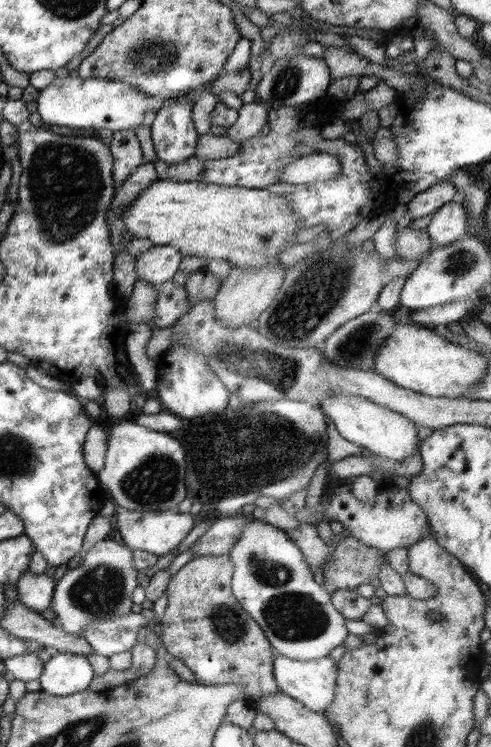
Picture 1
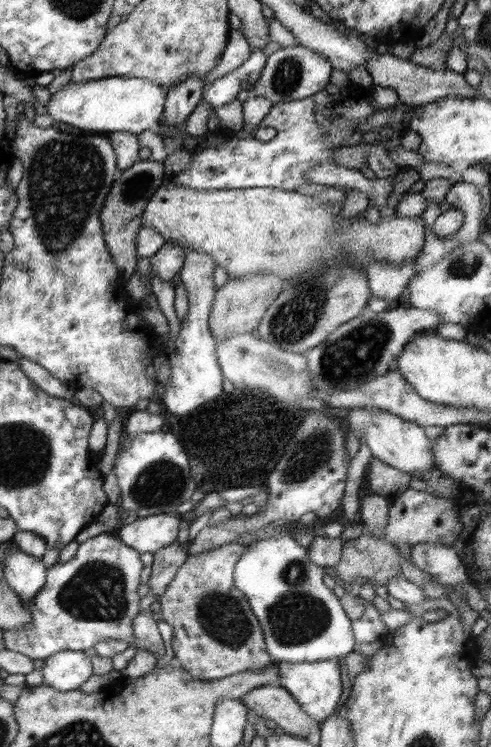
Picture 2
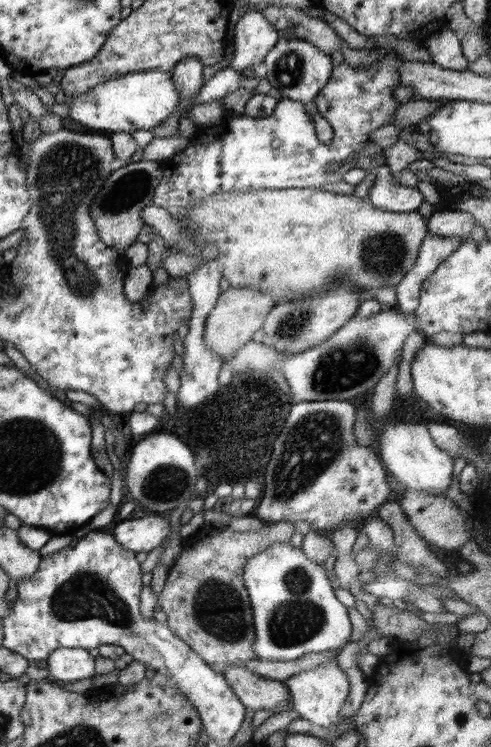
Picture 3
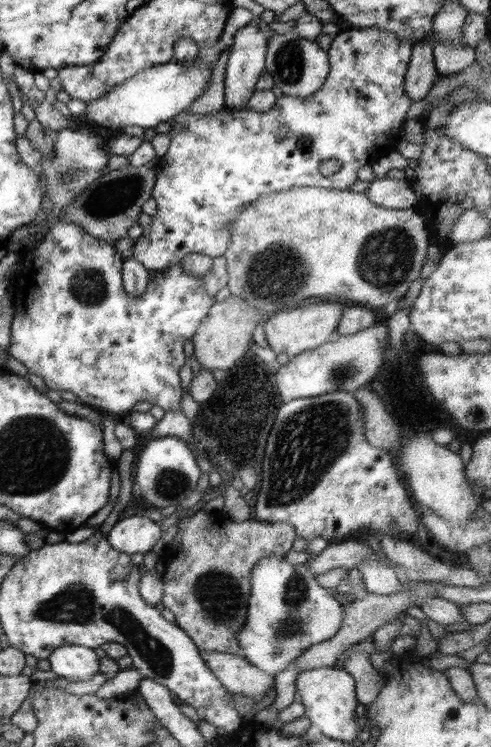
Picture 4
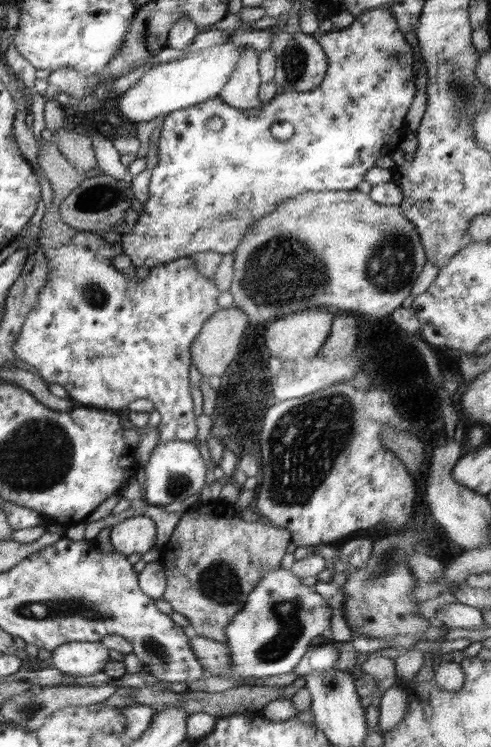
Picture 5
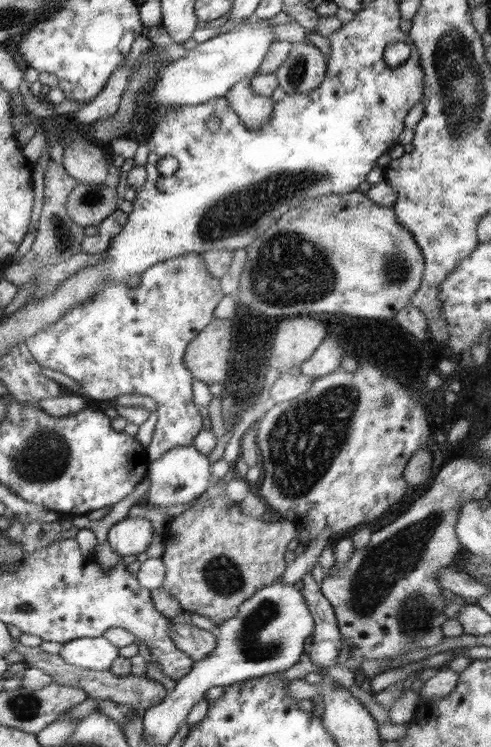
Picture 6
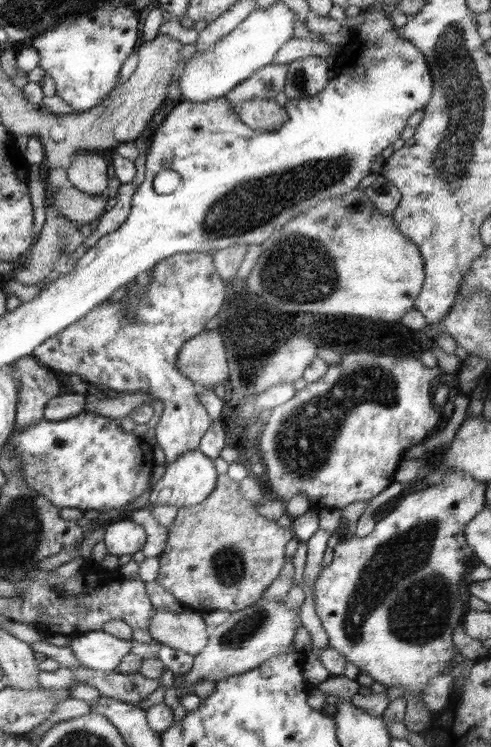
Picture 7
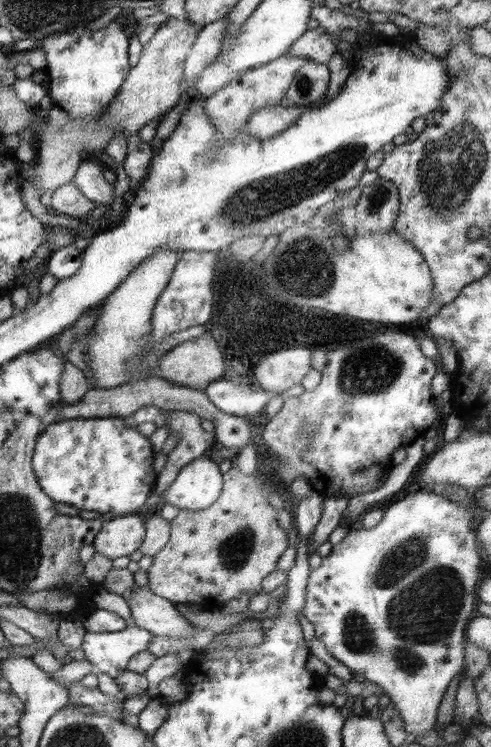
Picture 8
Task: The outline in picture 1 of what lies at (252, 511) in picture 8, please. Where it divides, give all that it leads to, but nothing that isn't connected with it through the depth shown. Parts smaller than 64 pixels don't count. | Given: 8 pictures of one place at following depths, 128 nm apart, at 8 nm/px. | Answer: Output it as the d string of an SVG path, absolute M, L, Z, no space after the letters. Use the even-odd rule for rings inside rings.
M198 556L180 568L169 580L168 604L159 625L160 640L168 653L181 660L194 675L198 684L204 686L236 683L243 688L243 698L256 702L260 697L276 694L279 690L273 675L274 648L266 639L262 628L248 614L231 589L234 566L226 556Z

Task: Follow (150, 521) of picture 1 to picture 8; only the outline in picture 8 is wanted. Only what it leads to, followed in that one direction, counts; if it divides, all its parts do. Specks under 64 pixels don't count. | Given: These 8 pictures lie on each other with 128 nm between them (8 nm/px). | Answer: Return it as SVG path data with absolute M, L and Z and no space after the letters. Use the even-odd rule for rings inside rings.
M136 514L121 515L114 517L109 522L103 522L102 530L96 534L96 538L91 543L94 545L96 553L102 553L109 559L117 559L123 556L132 555L142 547L145 540L146 528L144 528L144 520Z

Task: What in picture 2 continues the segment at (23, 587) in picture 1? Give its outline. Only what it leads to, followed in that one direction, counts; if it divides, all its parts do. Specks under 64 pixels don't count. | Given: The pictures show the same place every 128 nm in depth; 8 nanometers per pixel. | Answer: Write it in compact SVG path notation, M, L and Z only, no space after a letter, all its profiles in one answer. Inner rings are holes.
M10 548L4 560L4 578L21 599L31 598L44 586L47 569L40 558Z

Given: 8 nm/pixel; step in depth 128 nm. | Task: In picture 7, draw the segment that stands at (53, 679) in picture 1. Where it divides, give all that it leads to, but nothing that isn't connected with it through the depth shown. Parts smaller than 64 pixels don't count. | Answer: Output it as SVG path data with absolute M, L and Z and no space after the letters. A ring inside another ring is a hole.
M103 631L73 637L70 643L81 666L102 672L116 671L121 660L131 652L135 640L120 640Z

